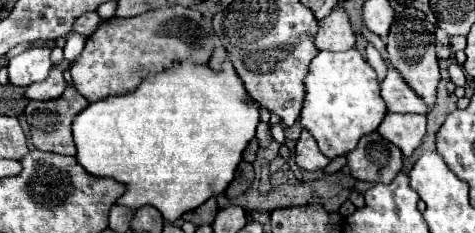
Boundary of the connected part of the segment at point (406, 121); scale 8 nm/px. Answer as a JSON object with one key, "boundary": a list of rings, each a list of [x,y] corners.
{"boundary":[[[388,112],[382,120],[378,134],[398,146],[404,158],[410,158],[416,148],[422,146],[426,136],[426,116],[424,114],[392,114]]]}

